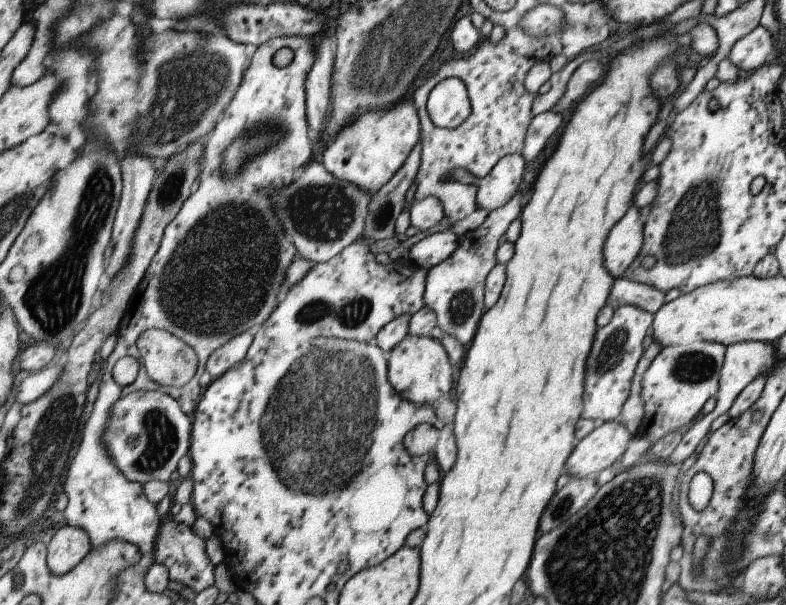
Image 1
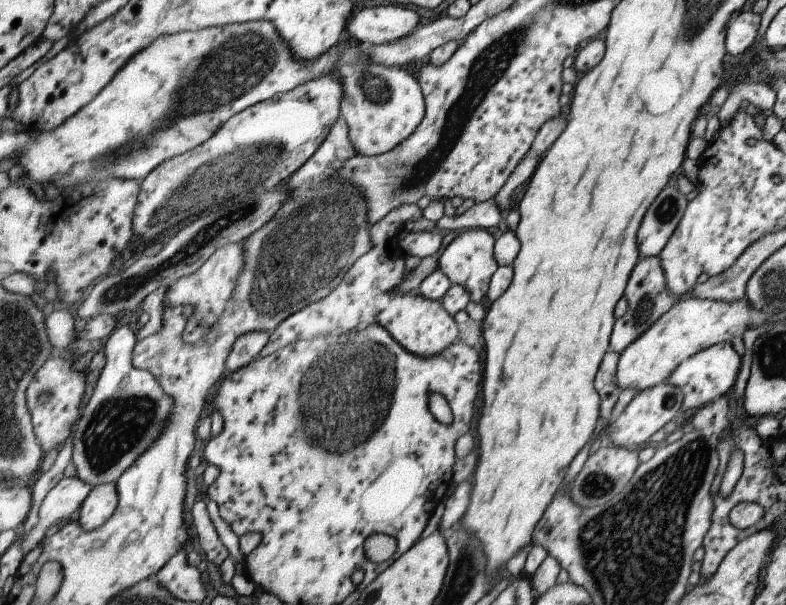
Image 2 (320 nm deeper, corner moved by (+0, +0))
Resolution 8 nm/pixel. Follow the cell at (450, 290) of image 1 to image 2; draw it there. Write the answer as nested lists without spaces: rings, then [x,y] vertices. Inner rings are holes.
[[[466,229],[456,233],[439,256],[437,268],[445,273],[450,284],[461,284],[467,289],[470,301],[485,302],[486,290],[490,278],[498,270],[496,260],[493,260],[493,238],[485,229]]]

